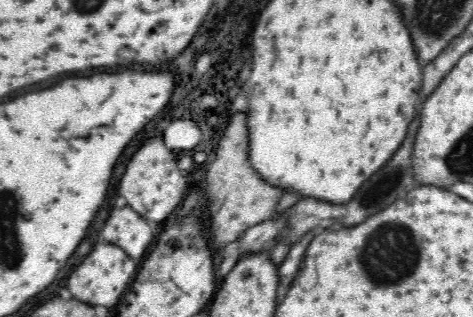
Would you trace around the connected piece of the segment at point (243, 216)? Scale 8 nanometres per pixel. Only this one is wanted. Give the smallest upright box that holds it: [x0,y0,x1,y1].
[203,113,283,247]

